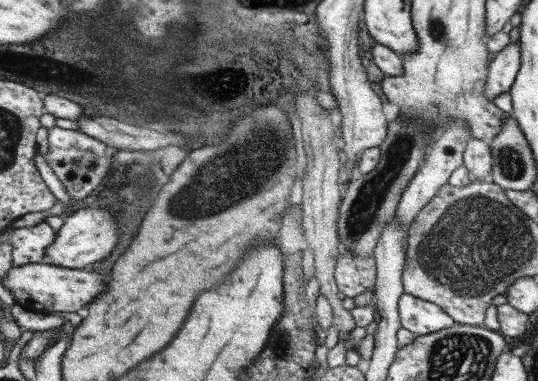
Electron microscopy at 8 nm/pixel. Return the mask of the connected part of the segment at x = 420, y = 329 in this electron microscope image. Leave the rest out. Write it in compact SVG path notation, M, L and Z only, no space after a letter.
M405 292L398 302L398 314L402 328L415 336L433 334L453 325L451 316L447 315L438 304L417 299Z

